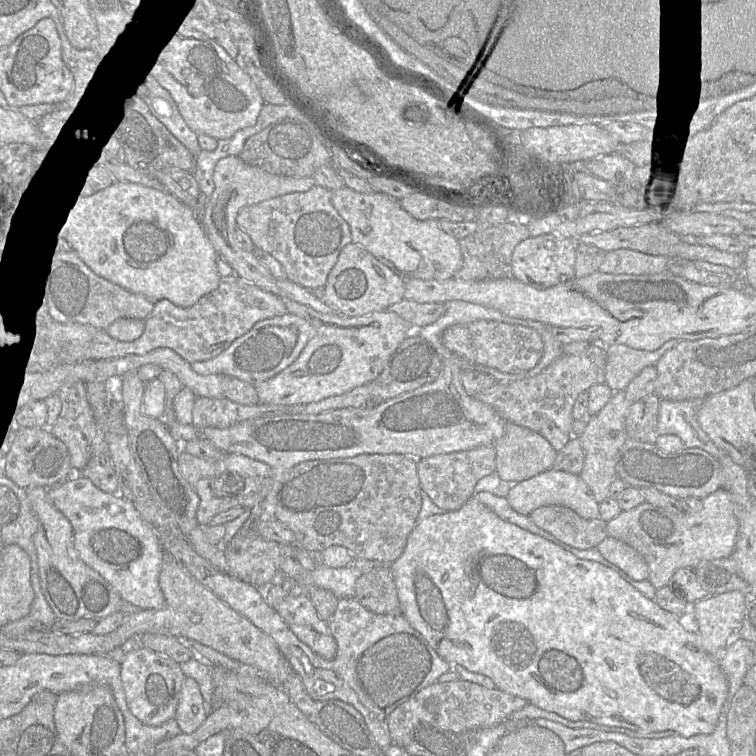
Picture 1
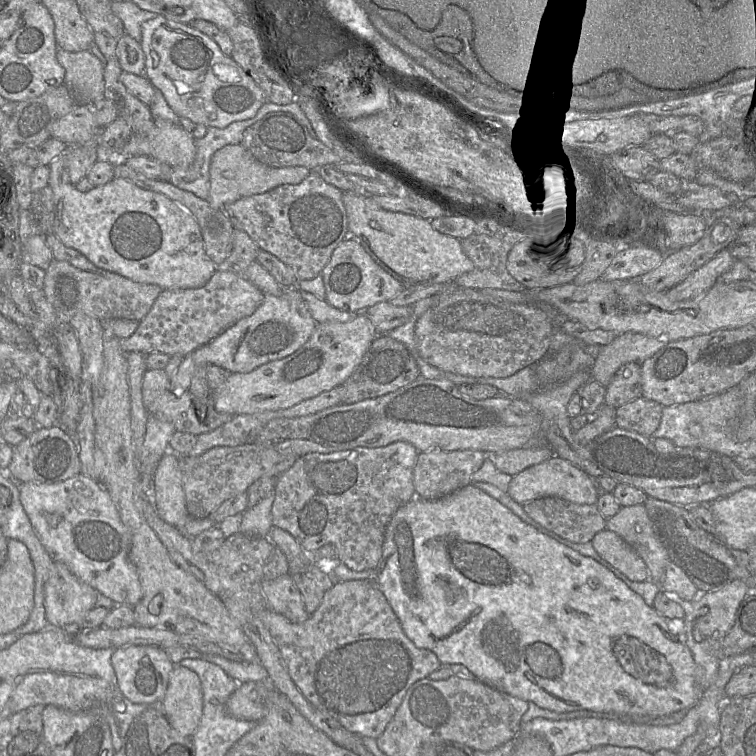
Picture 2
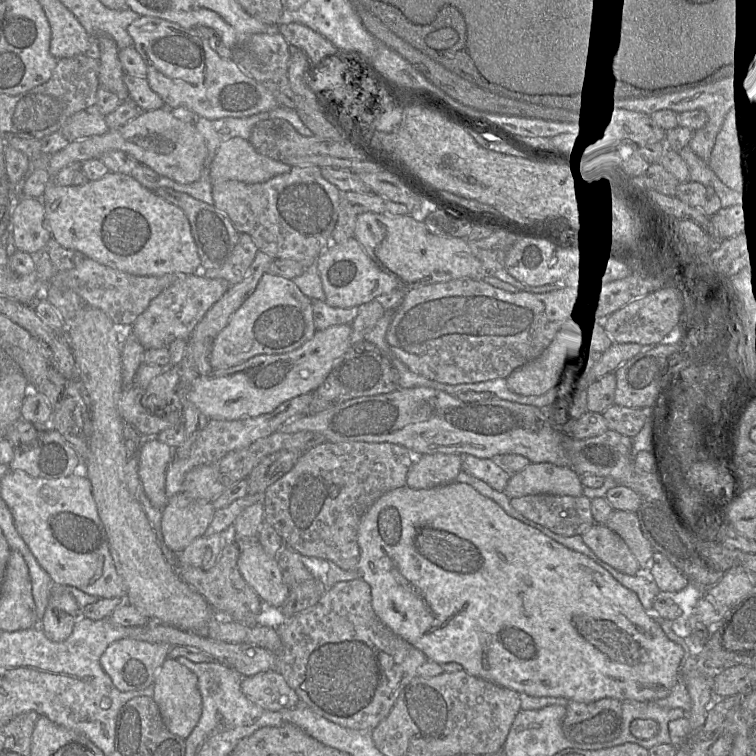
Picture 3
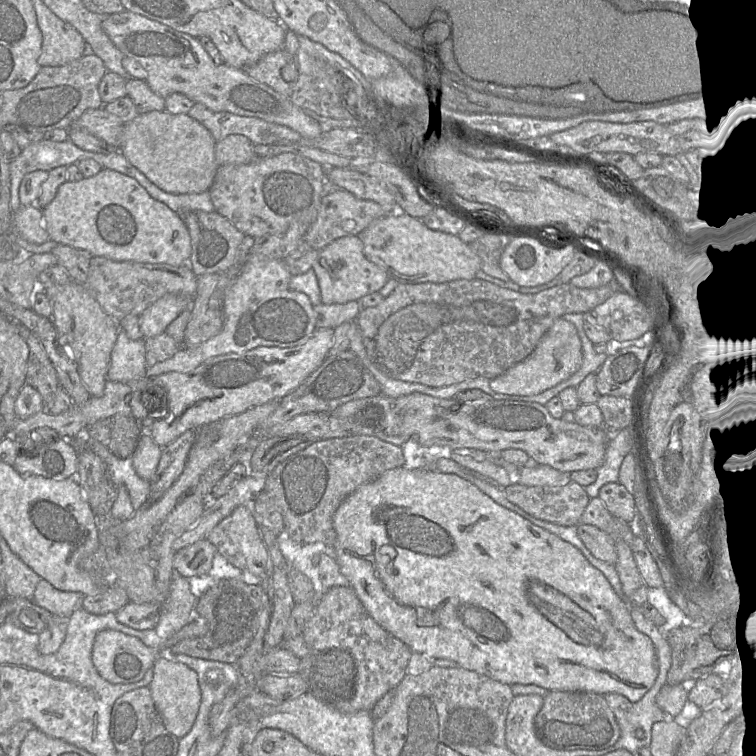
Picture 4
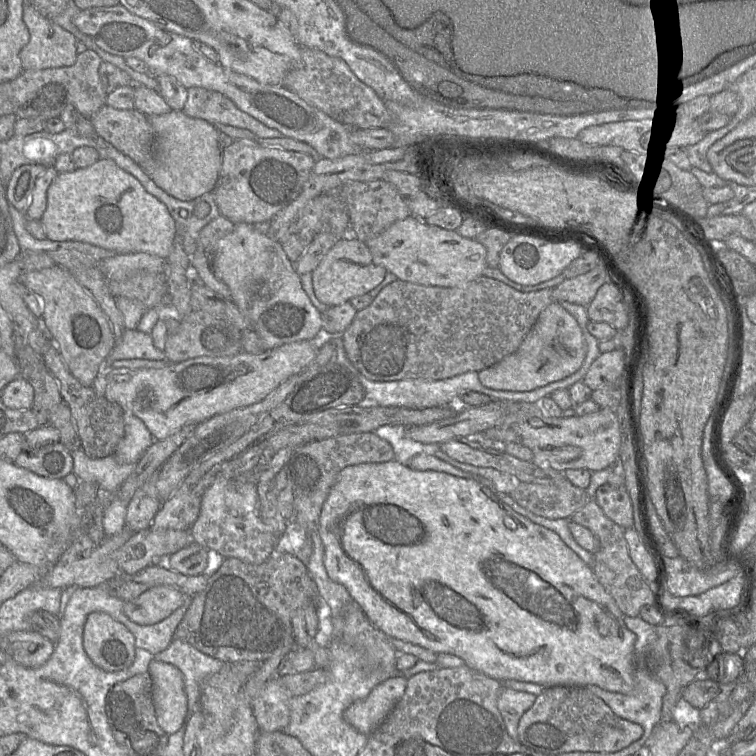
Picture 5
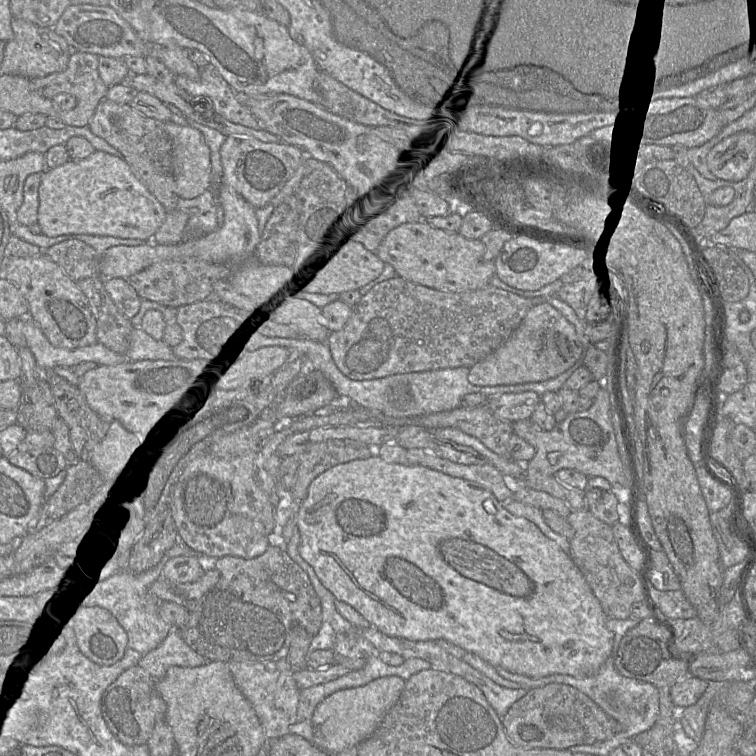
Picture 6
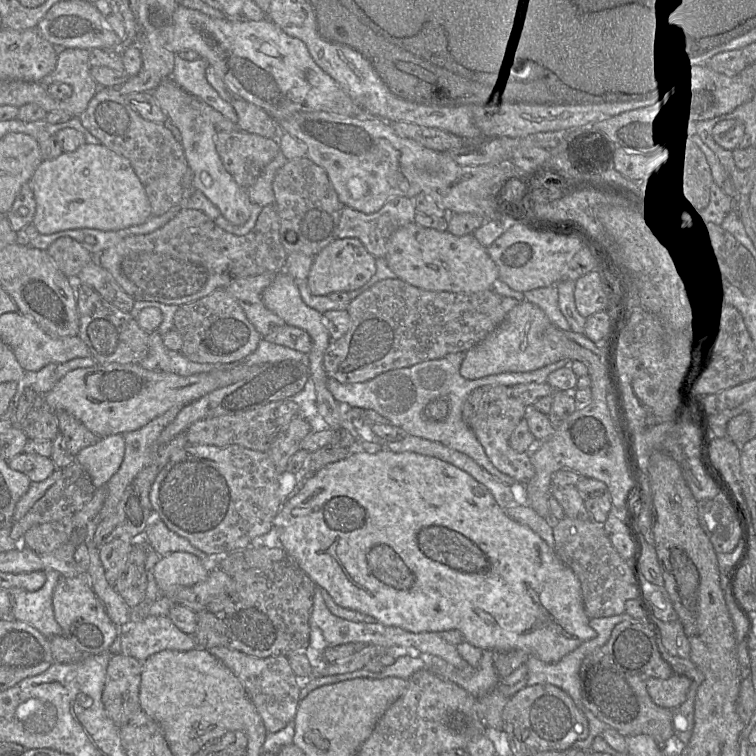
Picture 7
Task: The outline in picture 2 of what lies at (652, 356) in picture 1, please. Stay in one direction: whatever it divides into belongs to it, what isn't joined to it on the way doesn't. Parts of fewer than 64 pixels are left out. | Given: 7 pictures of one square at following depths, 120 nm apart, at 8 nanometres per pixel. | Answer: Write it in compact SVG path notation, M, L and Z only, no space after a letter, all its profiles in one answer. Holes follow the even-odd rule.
M626 332L601 347L590 368L591 380L608 386L617 370L629 362L642 363L662 349L668 341L641 333Z

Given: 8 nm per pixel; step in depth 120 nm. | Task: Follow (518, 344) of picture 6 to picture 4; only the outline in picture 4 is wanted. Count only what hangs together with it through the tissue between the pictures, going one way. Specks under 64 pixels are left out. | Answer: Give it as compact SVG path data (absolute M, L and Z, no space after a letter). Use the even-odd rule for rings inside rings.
M560 317L554 321L533 352L503 374L491 379L490 387L493 391L502 394L536 395L568 379L578 371L582 361L582 342L578 331L575 325Z

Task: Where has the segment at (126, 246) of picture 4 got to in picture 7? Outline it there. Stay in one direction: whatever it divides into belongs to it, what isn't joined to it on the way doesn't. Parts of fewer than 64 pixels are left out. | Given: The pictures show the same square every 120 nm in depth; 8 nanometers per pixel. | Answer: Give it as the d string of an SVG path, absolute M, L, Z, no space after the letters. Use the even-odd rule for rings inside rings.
M86 143L75 151L63 152L55 159L43 160L29 183L36 203L32 224L41 235L81 228L117 231L142 224L152 216L145 189L130 161L102 144Z

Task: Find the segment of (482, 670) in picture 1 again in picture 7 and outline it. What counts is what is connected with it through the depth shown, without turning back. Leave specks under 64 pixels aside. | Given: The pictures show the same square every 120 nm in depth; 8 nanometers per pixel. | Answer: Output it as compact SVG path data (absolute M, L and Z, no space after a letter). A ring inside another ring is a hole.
M383 449L374 453L357 452L328 464L306 479L301 487L282 504L273 523L277 542L297 565L332 597L334 602L375 618L376 622L402 628L413 633L457 630L466 642L482 651L523 650L545 663L557 663L583 643L596 637L589 625L583 605L581 584L573 572L538 534L506 515L481 483L468 473L436 457L414 452L396 453Z

